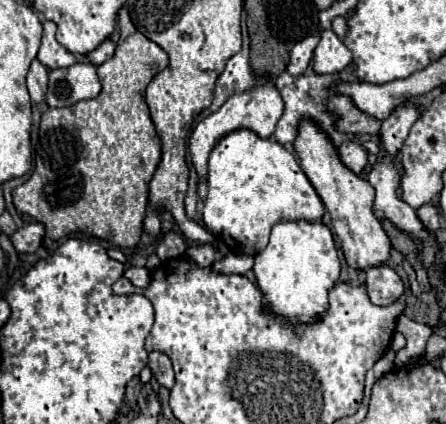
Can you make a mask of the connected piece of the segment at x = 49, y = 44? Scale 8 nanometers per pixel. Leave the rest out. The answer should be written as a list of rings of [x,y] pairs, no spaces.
[[[50,20],[44,22],[44,36],[42,36],[42,44],[38,50],[38,60],[50,70],[66,68],[78,62],[78,58],[56,40],[56,24]]]

